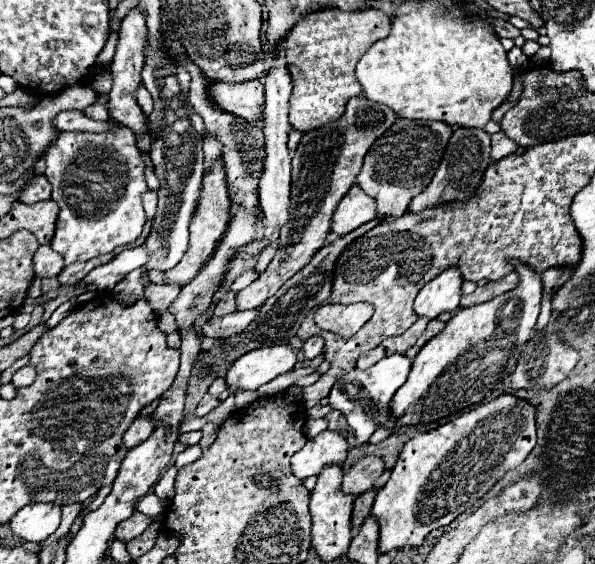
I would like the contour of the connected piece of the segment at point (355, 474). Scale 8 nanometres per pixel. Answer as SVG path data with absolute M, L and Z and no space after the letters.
M364 456L358 460L342 478L342 492L344 494L362 494L374 488L374 482L384 472L384 462L380 456Z

